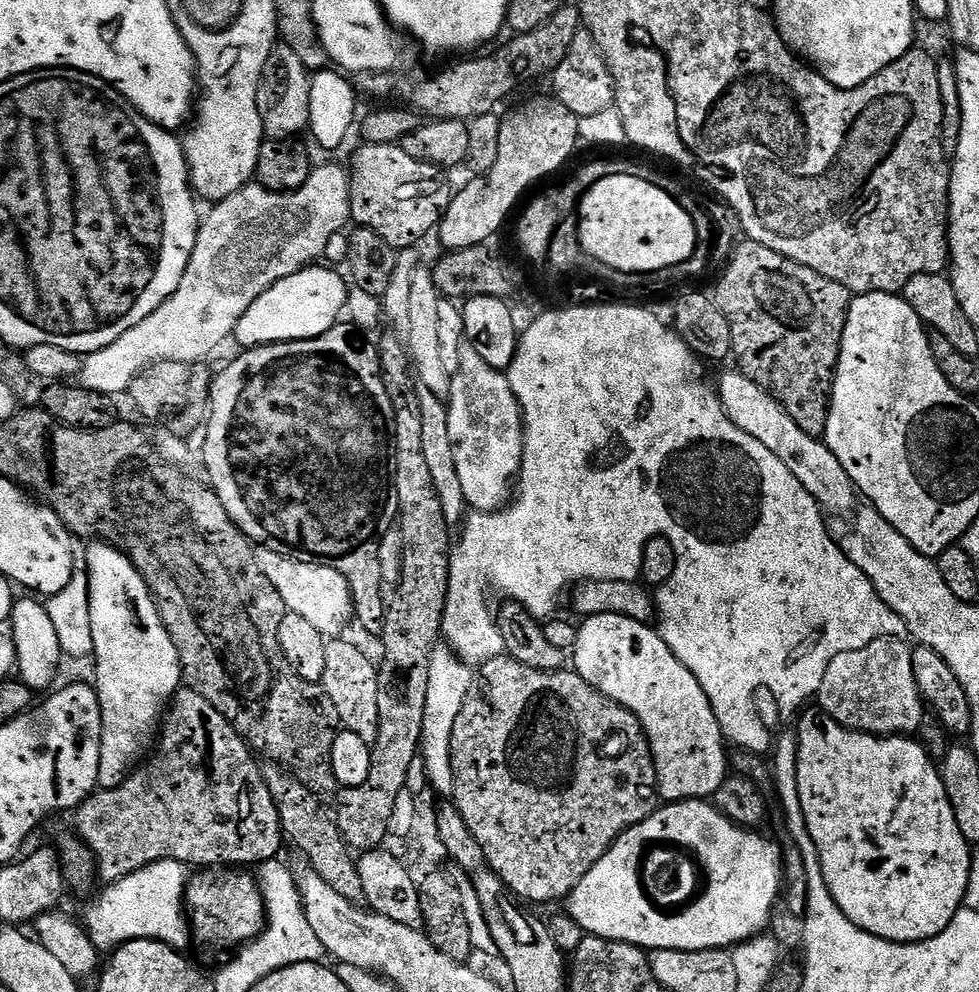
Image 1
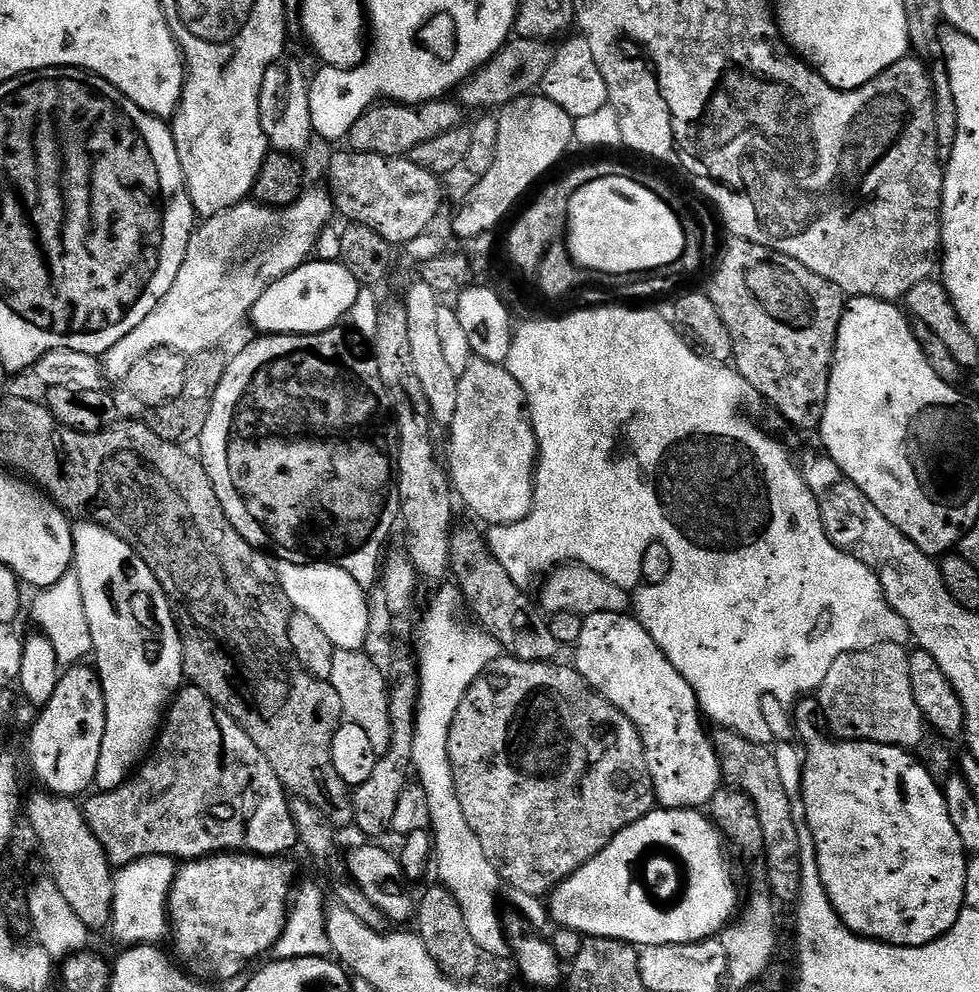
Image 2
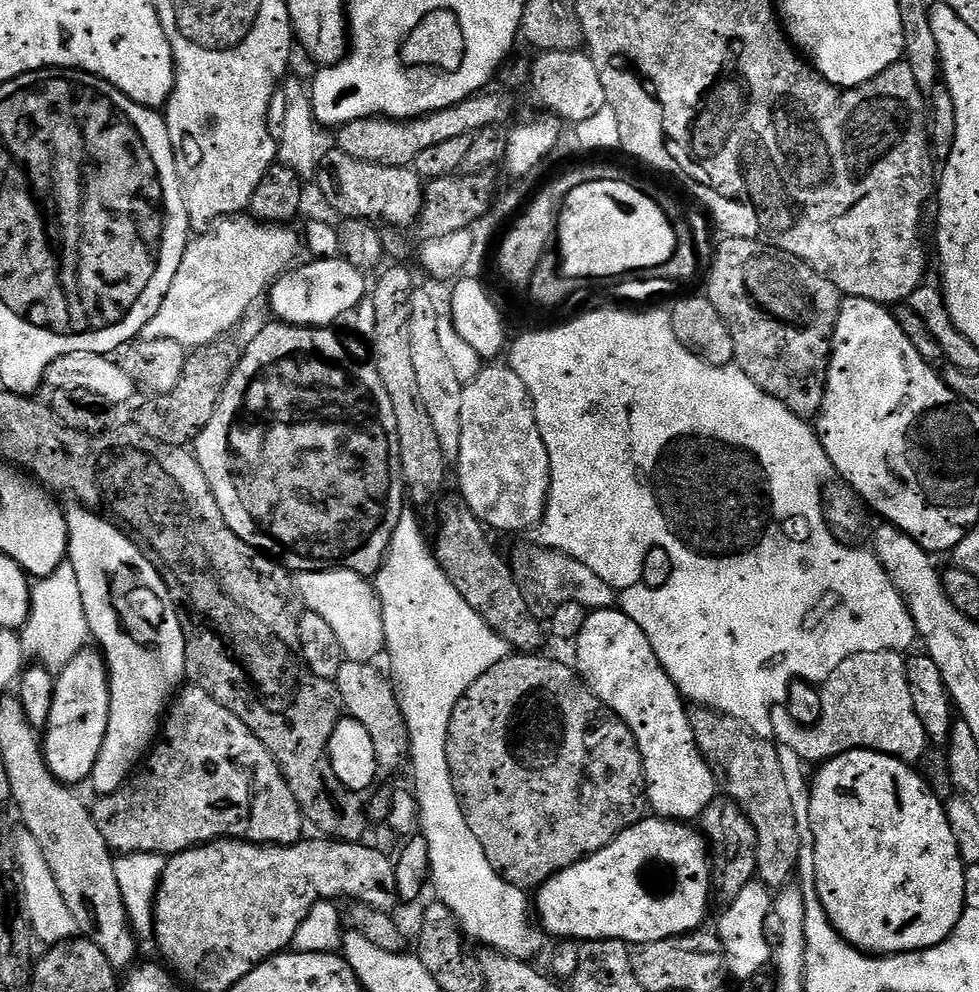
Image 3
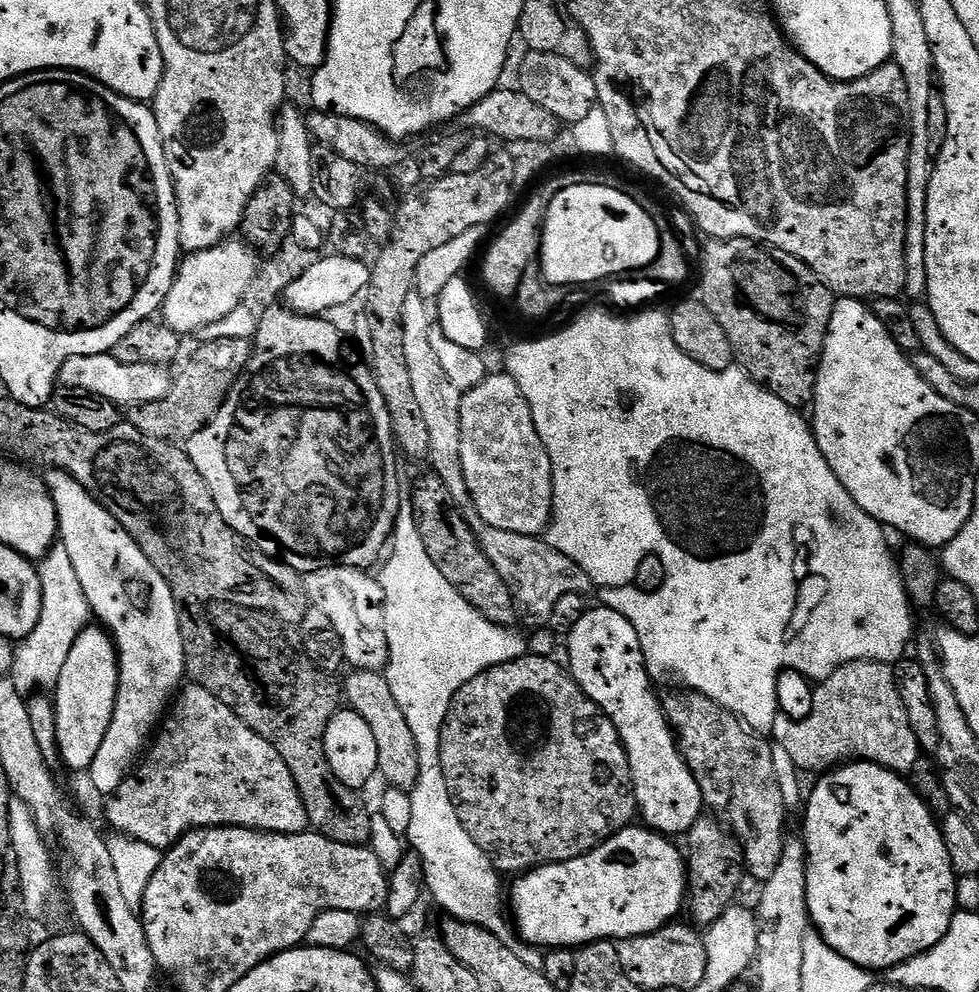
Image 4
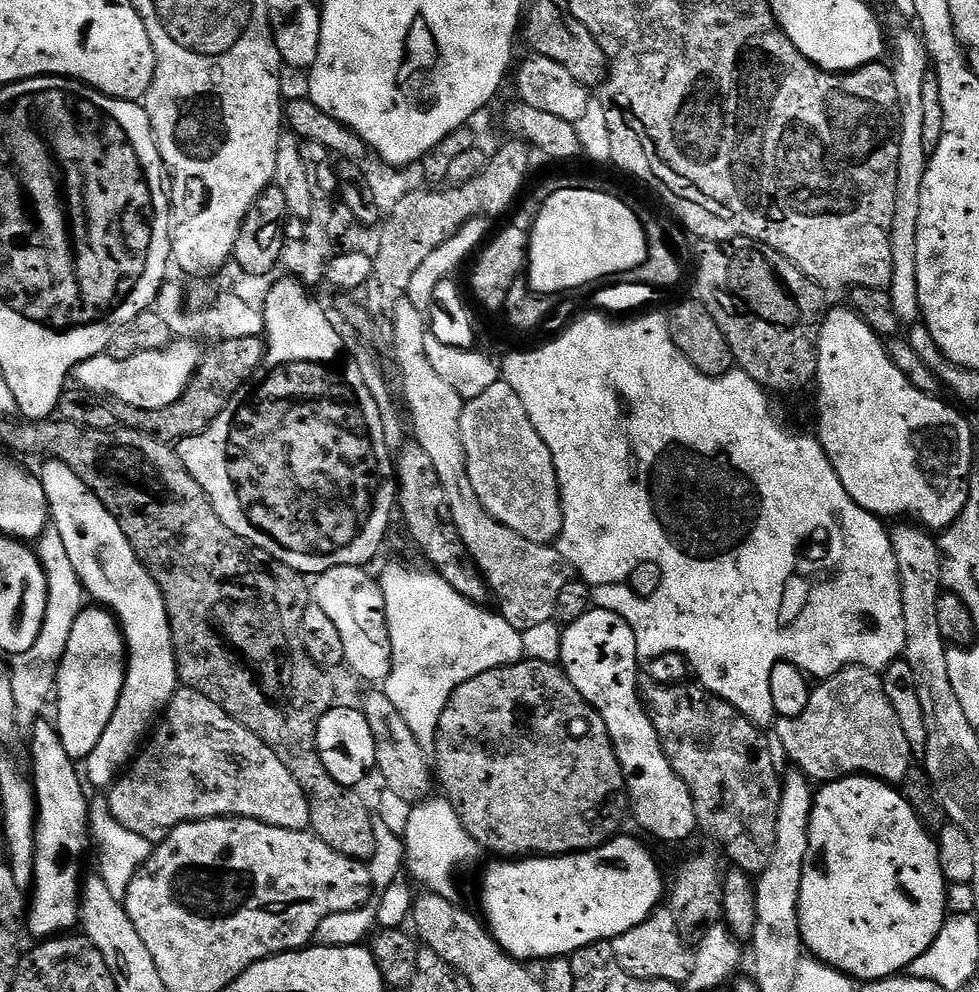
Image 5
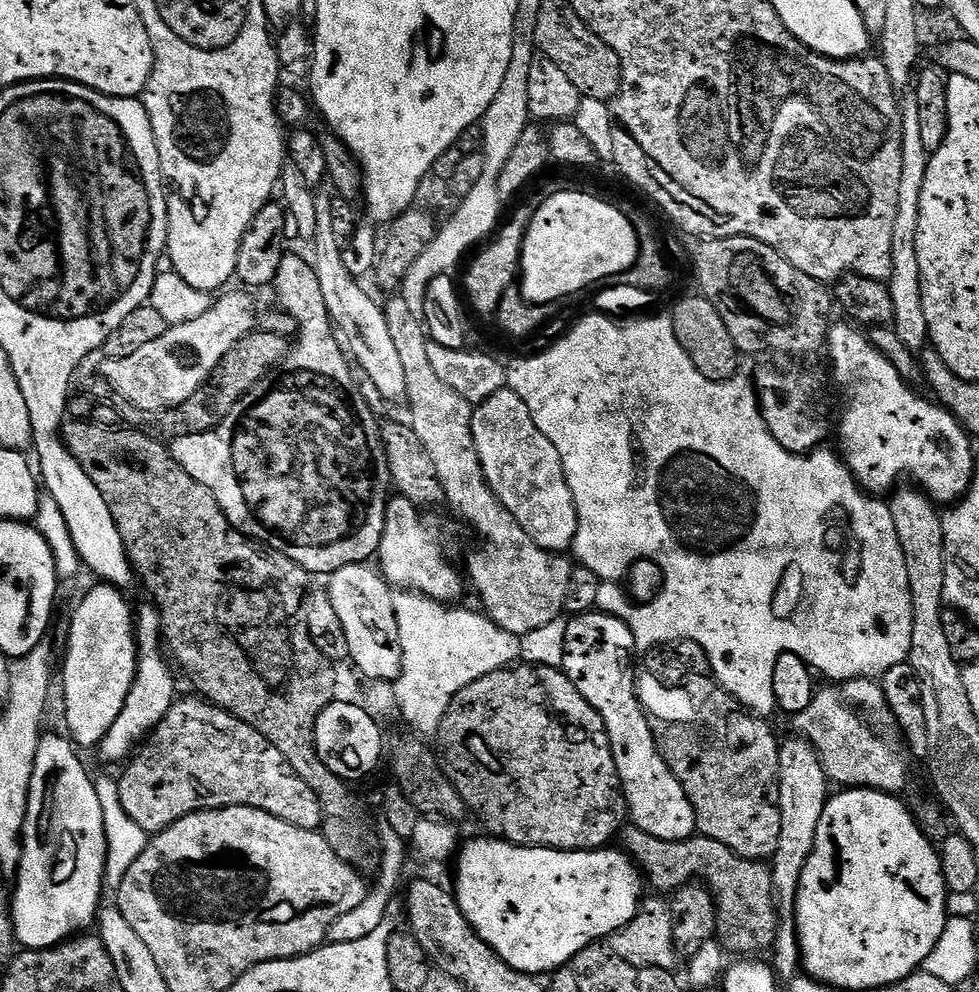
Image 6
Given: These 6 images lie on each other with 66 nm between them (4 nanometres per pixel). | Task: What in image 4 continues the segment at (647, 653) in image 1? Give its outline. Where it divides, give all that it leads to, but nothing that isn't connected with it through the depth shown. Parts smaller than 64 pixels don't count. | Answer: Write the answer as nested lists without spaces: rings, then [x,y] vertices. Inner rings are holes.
[[[592,606],[567,634],[566,641],[569,664],[567,667],[570,669],[572,679],[596,703],[601,712],[610,718],[610,722],[614,722],[620,741],[624,743],[632,771],[632,790],[636,793],[639,819],[661,836],[683,837],[705,811],[704,795],[694,774],[680,756],[680,746],[676,743],[676,737],[664,716],[661,697],[659,695],[656,697],[656,692],[652,689],[653,677],[644,665],[642,646],[638,642],[638,630],[634,630],[634,626],[630,626],[630,622],[622,618],[622,614],[603,606],[597,608]]]

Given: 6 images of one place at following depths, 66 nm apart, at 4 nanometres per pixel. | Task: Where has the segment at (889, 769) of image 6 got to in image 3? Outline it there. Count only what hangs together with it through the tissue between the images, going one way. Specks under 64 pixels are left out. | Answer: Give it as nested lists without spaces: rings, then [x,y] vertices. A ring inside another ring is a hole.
[[[899,651],[871,652],[870,654],[854,654],[850,658],[846,658],[836,668],[835,677],[829,679],[827,683],[825,683],[823,687],[819,689],[818,722],[811,726],[798,724],[796,723],[795,720],[792,720],[790,718],[790,714],[788,713],[787,707],[776,706],[773,707],[772,709],[773,737],[775,737],[777,741],[780,739],[781,742],[784,743],[785,746],[788,747],[789,750],[792,751],[793,754],[796,755],[798,759],[809,760],[809,762],[812,763],[812,766],[819,766],[825,762],[835,761],[837,758],[843,757],[840,756],[843,754],[843,752],[848,752],[847,754],[852,754],[855,753],[857,748],[861,748],[862,750],[866,750],[867,752],[881,752],[882,754],[886,754],[887,756],[897,756],[899,760],[903,760],[905,762],[916,762],[912,760],[918,759],[919,756],[922,755],[923,752],[926,751],[928,747],[930,747],[930,741],[924,730],[924,724],[920,720],[919,715],[916,713],[915,705],[912,702],[912,694],[909,688],[909,680],[907,677],[906,660],[905,657],[902,658],[900,657],[900,655],[901,653]]]

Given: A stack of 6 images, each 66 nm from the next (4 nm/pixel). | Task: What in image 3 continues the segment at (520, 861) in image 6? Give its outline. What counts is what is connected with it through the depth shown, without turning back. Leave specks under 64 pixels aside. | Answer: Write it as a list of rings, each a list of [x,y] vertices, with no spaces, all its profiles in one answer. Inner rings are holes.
[[[651,819],[637,820],[601,852],[563,868],[535,889],[539,927],[545,933],[577,942],[614,940],[635,946],[697,931],[708,912],[710,849],[695,827]]]

